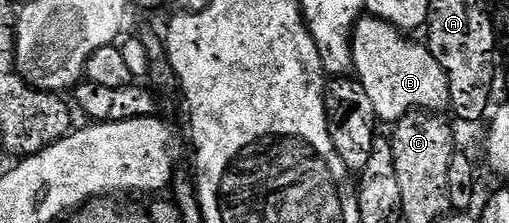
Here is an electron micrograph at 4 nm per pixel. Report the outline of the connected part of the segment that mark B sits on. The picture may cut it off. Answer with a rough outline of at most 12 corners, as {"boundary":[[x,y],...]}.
{"boundary":[[386,19],[353,30],[353,71],[382,124],[449,107],[443,65]]}

